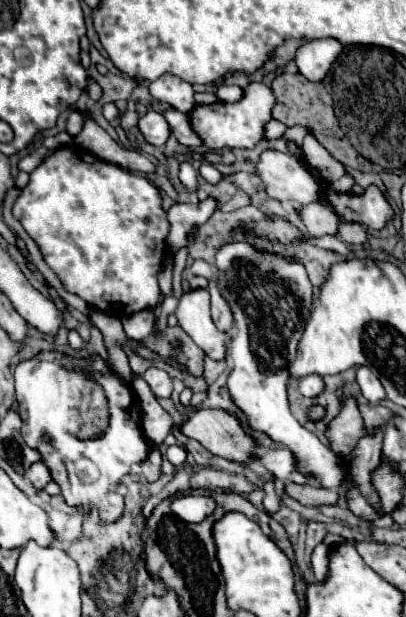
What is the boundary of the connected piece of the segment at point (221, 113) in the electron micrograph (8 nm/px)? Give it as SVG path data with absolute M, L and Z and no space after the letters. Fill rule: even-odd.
M250 83L244 89L244 97L236 103L212 103L212 105L196 105L190 113L192 129L208 147L228 147L228 149L254 149L258 141L264 139L264 127L272 119L270 109L274 105L272 91L262 83Z

